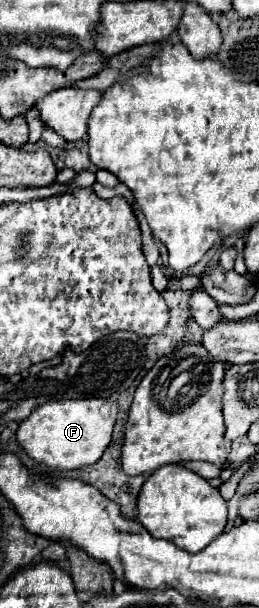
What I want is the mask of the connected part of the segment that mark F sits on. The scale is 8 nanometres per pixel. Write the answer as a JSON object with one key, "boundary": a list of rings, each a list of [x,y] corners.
{"boundary":[[[78,398],[78,400],[58,400],[44,402],[32,414],[20,422],[16,432],[20,446],[30,458],[60,470],[74,470],[82,466],[96,464],[112,440],[112,430],[116,424],[118,404],[110,398]]]}

